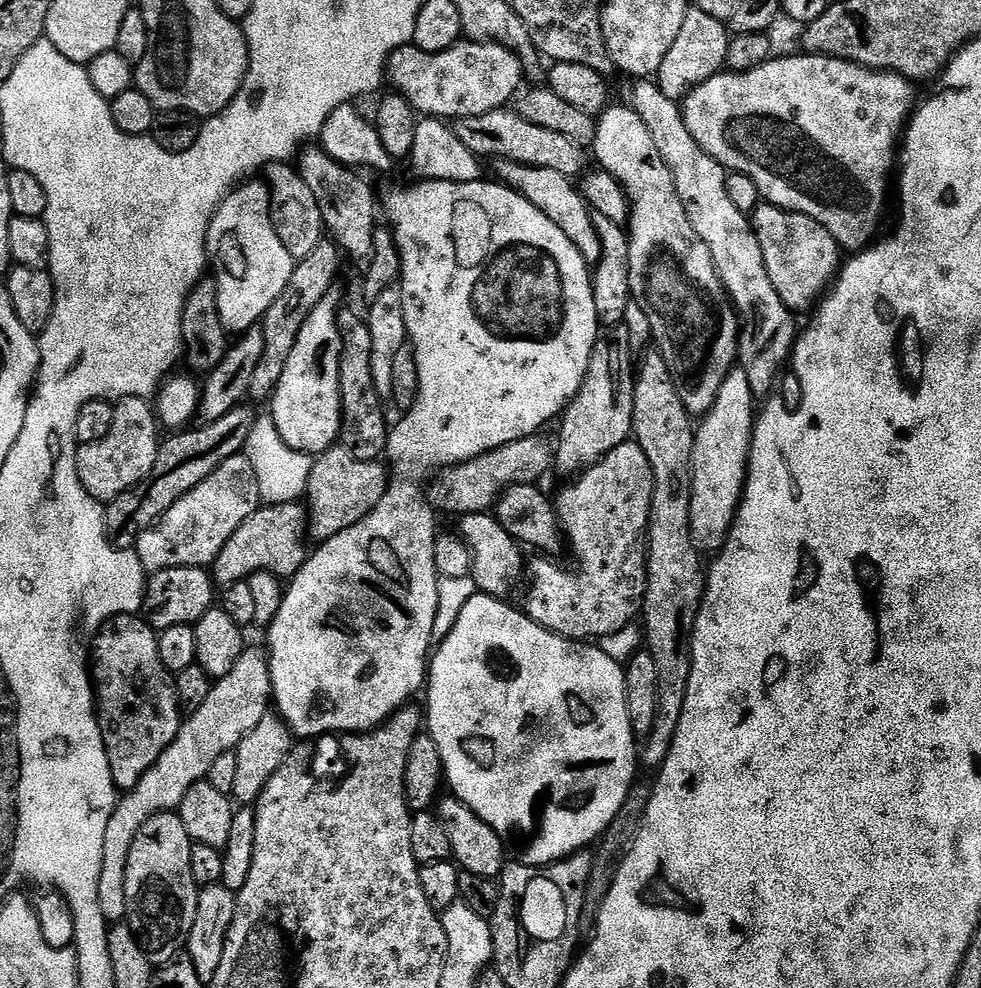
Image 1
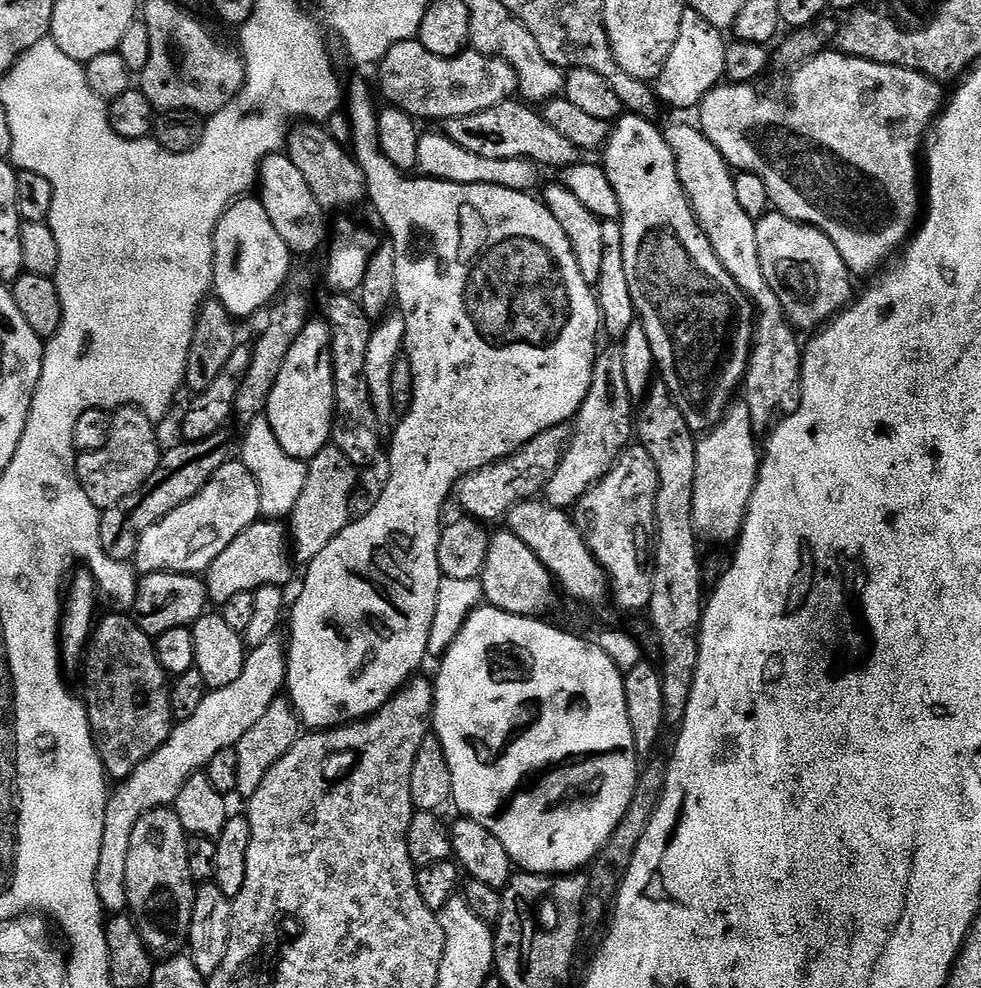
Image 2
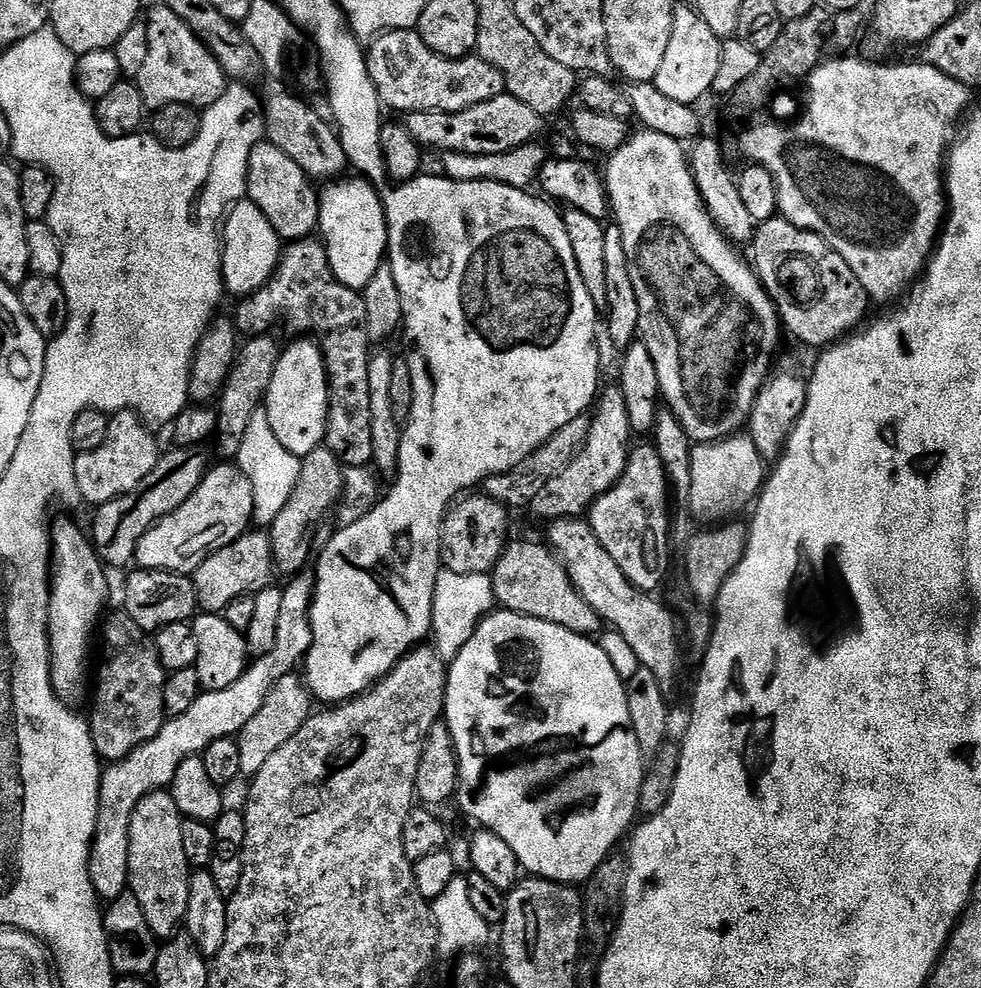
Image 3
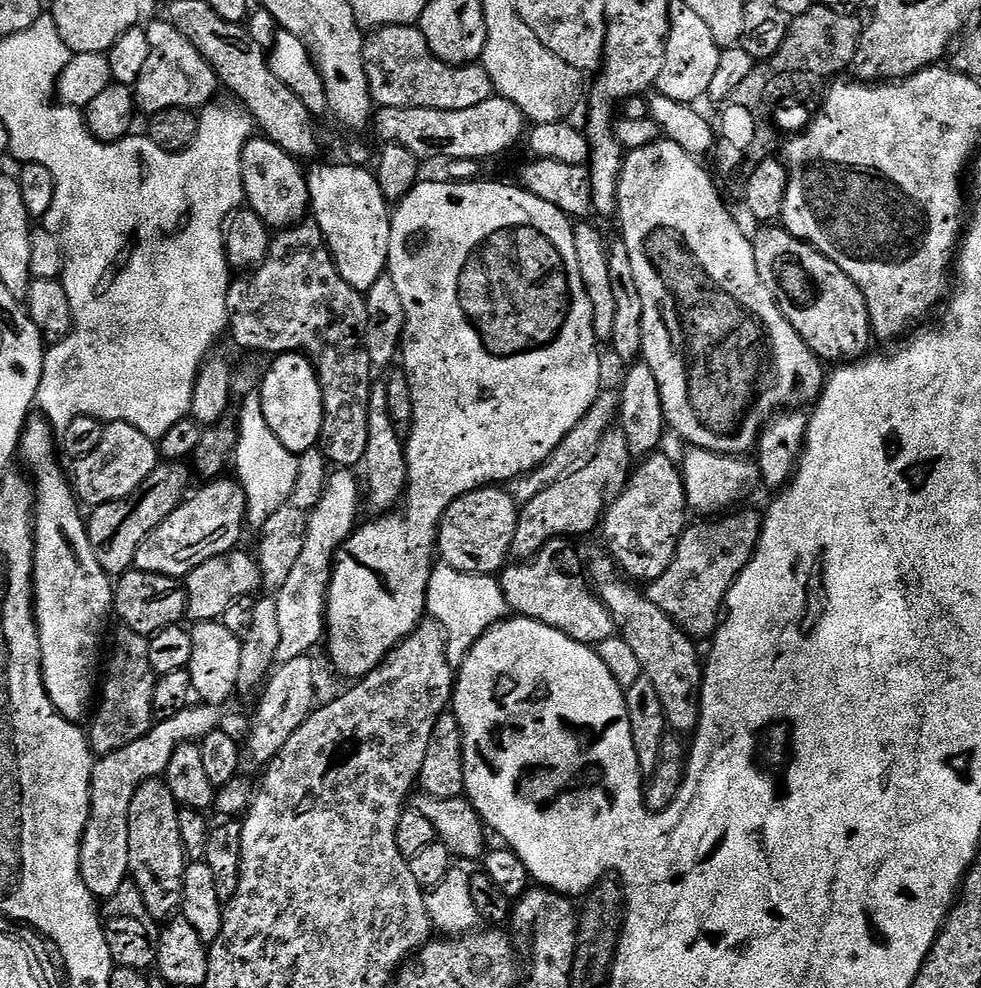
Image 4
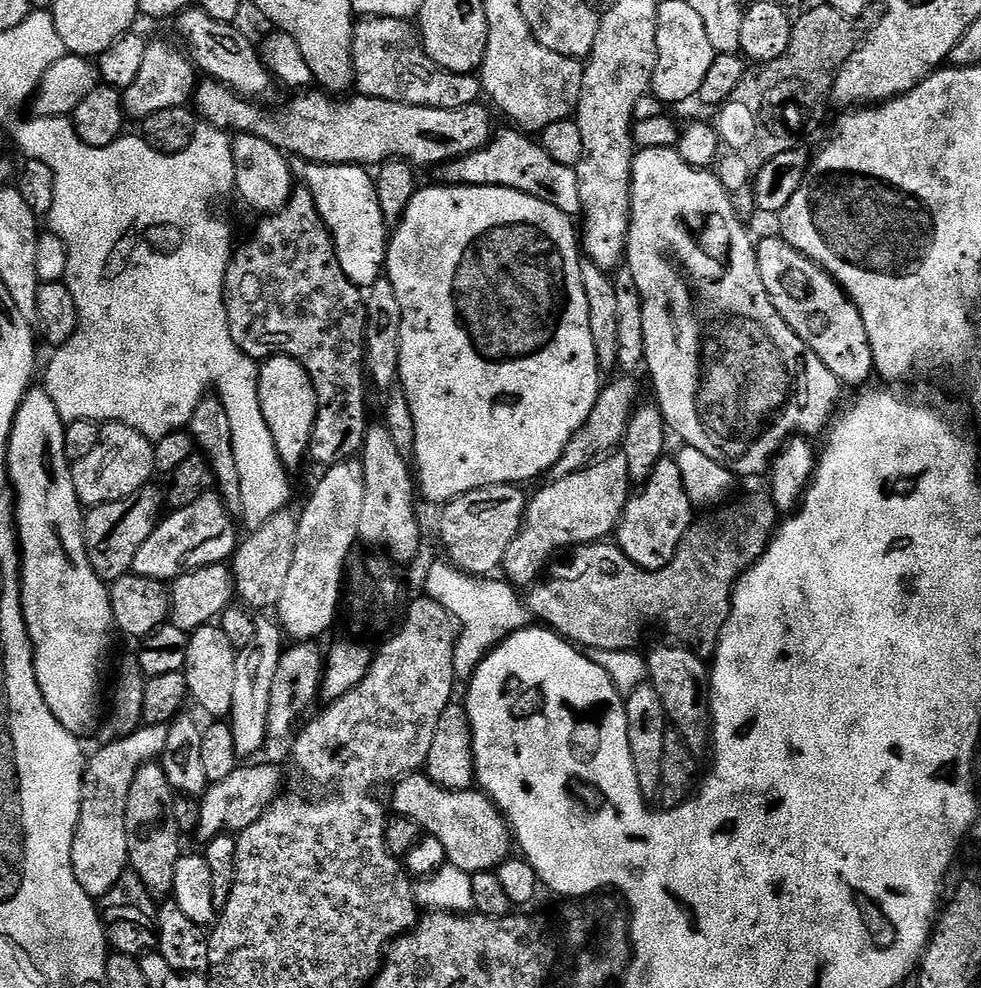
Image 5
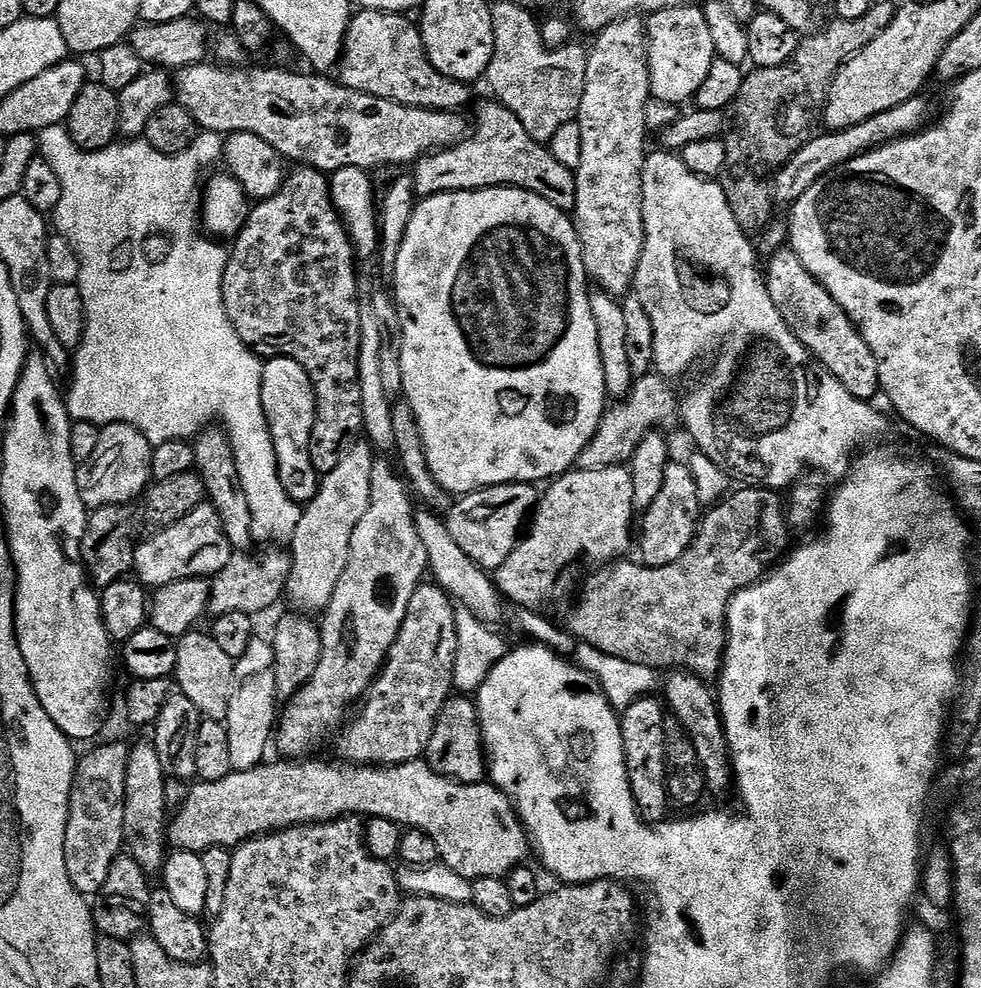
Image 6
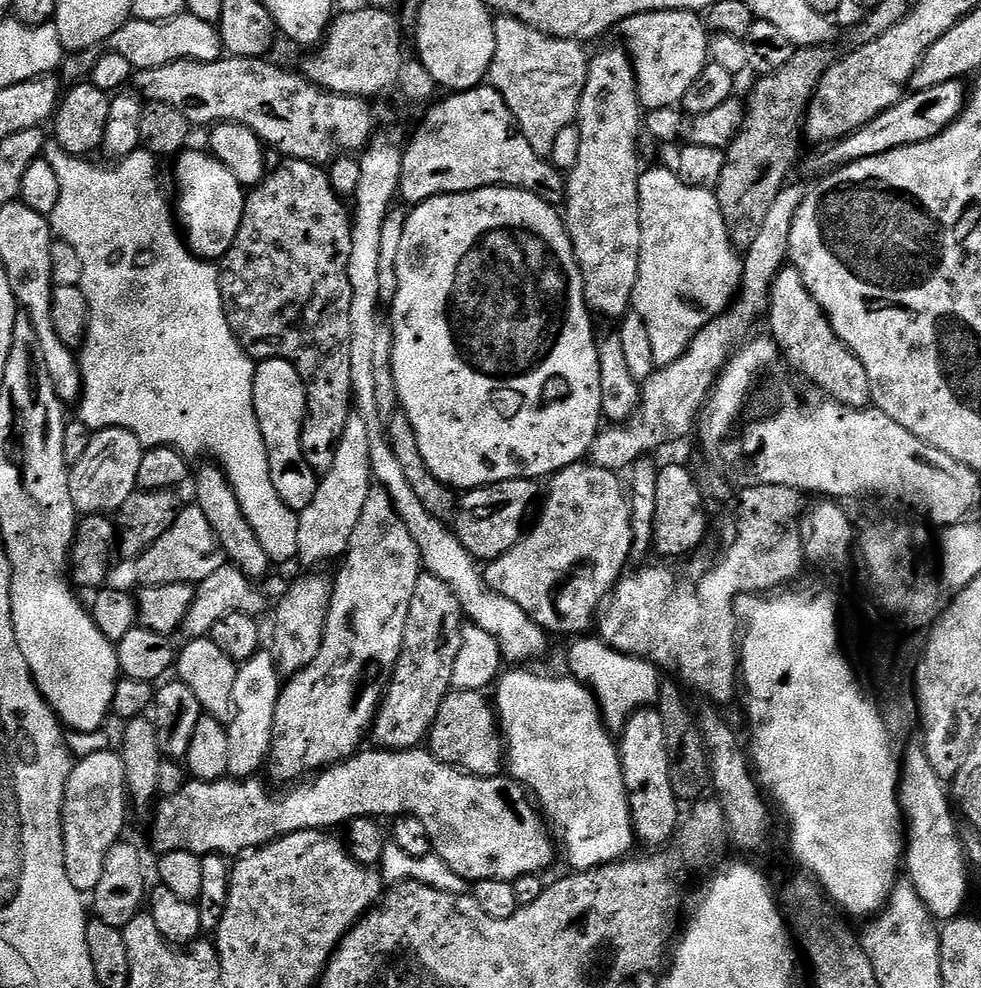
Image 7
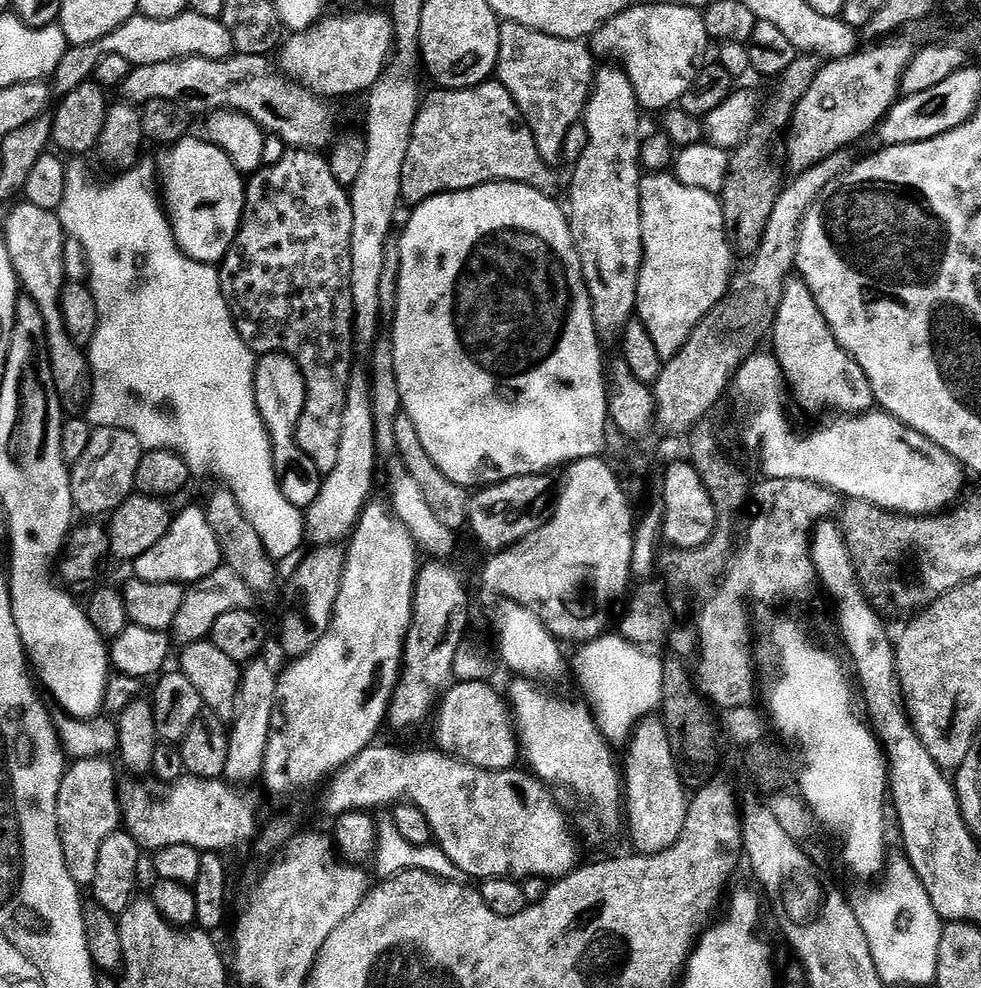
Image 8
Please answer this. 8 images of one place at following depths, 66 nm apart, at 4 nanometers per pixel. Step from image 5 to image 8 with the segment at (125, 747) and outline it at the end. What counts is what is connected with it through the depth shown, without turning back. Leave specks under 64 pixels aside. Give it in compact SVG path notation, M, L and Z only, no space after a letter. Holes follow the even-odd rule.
M108 758L79 760L65 771L58 786L58 834L62 854L66 854L66 870L70 870L70 878L81 886L91 886L94 882L98 850L102 850L102 842L106 842L106 838L110 838L122 824L116 772L111 762Z

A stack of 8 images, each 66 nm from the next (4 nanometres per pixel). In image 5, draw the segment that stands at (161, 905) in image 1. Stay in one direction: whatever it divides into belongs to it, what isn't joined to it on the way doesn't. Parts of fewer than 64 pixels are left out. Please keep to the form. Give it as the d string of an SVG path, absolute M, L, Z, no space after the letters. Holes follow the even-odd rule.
M149 762L134 774L134 782L130 782L130 798L126 798L126 846L128 847L128 862L131 871L142 878L142 882L147 886L153 897L164 898L171 893L174 886L174 870L178 866L182 855L180 849L180 839L182 833L178 822L174 818L174 802L177 793L173 792L170 786L170 778L166 778L163 763Z

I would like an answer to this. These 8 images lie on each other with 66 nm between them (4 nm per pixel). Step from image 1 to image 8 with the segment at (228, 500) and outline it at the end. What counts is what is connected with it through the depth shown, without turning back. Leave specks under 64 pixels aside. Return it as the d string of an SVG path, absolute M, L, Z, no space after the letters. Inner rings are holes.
M203 507L188 508L181 516L177 515L173 519L170 530L166 530L166 538L154 542L154 546L150 546L146 554L134 561L134 576L142 582L196 586L221 566L218 538L214 538L214 530L210 530L207 511Z

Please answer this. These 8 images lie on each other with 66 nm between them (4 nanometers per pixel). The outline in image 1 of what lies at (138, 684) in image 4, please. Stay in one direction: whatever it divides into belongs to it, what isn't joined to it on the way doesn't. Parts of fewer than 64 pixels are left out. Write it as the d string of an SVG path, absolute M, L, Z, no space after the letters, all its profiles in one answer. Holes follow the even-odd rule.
M129 614L126 616L115 616L113 620L106 621L100 627L100 631L95 633L93 644L90 644L90 671L92 673L92 683L96 693L96 714L100 718L100 729L102 730L102 742L106 746L106 758L110 758L110 770L112 777L116 783L117 789L121 793L132 792L152 766L158 762L158 758L162 758L162 754L170 746L170 742L174 742L174 738L178 738L178 730L182 723L182 713L180 711L180 699L178 698L178 690L176 689L176 677L173 672L166 670L166 666L162 663L162 657L158 655L158 633L155 628L148 625L147 619L140 614Z

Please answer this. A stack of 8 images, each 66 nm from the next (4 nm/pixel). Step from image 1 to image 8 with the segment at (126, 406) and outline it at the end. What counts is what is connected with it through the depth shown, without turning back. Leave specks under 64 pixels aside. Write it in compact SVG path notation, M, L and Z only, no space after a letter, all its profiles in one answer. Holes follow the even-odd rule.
M98 428L93 431L90 446L86 454L71 465L72 507L84 516L104 516L116 511L128 496L133 495L136 483L134 474L138 474L138 462L144 457L145 449L141 448L138 438L126 430L117 428Z

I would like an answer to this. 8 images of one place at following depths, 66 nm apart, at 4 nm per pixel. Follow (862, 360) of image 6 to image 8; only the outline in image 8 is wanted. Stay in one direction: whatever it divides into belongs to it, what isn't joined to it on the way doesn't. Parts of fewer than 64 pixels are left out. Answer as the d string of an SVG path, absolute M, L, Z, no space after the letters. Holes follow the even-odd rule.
M799 278L789 279L782 294L782 302L778 306L776 327L770 333L770 344L776 347L774 357L784 372L784 379L790 389L791 399L797 400L808 412L824 412L829 408L834 414L863 414L873 411L874 401L872 387L858 362L834 338L828 328L826 318L822 318L822 310L818 310L818 302L814 302L812 291Z

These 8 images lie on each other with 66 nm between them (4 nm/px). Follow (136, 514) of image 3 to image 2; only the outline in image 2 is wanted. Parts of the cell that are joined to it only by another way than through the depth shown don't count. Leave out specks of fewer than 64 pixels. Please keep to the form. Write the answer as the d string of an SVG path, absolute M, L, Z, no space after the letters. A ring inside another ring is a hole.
M222 431L214 434L214 438L206 438L206 442L176 442L169 452L167 449L160 457L158 470L146 478L141 488L134 490L130 498L122 498L122 502L103 509L100 517L102 550L115 560L131 561L143 532L150 530L154 522L166 518L166 514L178 510L182 502L190 502L190 498L194 498L194 494L198 494L198 490L202 490L202 486L206 486L212 475L230 459L233 452L228 435L227 431Z

